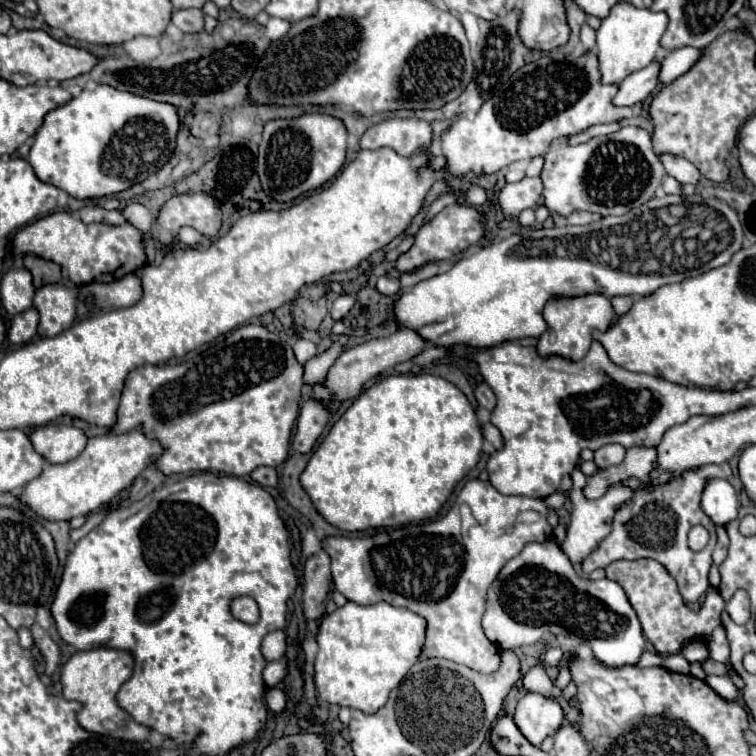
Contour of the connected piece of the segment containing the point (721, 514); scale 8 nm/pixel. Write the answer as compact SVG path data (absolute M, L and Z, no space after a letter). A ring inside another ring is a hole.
M715 478L707 482L701 498L701 508L715 524L729 524L733 518L738 517L739 507L735 488L727 480Z

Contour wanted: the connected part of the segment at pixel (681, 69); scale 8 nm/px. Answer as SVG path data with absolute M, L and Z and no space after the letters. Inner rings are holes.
M691 46L677 48L677 50L669 52L669 54L665 54L659 60L661 62L661 66L659 66L659 82L661 84L673 82L681 74L685 74L699 60L699 56L701 56L701 50L691 48Z

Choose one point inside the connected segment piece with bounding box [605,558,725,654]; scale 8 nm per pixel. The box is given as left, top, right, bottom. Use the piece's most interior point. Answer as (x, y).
(668, 622)

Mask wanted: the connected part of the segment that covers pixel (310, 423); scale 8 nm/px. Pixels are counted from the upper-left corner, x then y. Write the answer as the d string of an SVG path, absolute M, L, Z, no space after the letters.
M307 400L301 408L299 422L297 422L297 434L293 438L293 448L299 454L309 454L313 450L313 444L317 442L319 434L329 422L331 412L325 410L319 402Z

